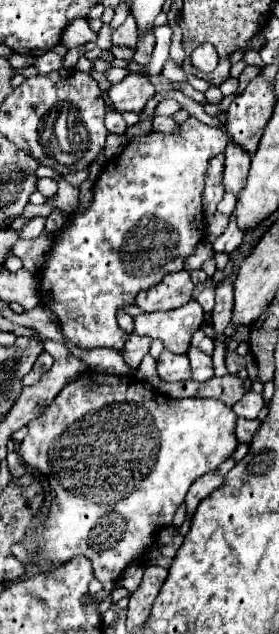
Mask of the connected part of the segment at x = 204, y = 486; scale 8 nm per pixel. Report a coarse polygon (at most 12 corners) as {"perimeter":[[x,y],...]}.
{"perimeter":[[216,470],[200,476],[186,496],[188,514],[224,484]]}

